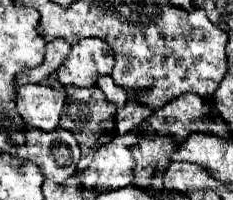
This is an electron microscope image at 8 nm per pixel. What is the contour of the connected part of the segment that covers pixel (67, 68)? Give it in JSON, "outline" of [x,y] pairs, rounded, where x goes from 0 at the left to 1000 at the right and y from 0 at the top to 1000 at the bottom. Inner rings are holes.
{"outline":[[[356,190],[245,350],[245,400],[288,430],[408,430],[433,370],[476,370],[494,280],[433,190]]]}

